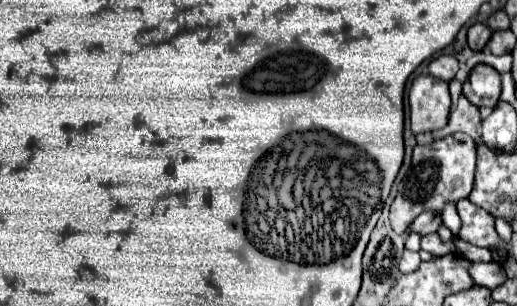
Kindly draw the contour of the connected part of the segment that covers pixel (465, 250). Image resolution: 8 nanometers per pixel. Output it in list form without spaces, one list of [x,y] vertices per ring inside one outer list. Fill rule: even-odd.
[[[454,235],[454,243],[458,243],[458,253],[460,253],[462,257],[466,257],[468,261],[484,261],[484,263],[494,261],[494,257],[492,257],[492,253],[490,253],[488,249],[482,249],[482,247],[470,245],[470,243],[462,241],[462,239],[458,241],[456,235]]]

